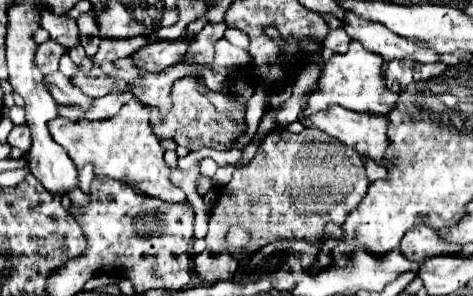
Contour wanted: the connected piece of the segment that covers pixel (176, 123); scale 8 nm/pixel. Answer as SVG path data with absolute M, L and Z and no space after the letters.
M196 77L178 79L174 83L174 89L172 89L172 101L174 101L174 107L168 111L168 115L164 119L160 117L160 111L156 107L148 107L148 111L152 115L152 129L156 131L158 137L170 137L178 145L182 145L182 147L186 147L190 151L196 151L200 147L230 149L230 143L238 135L242 135L242 131L238 129L238 125L234 121L230 121L230 117L226 113L216 111L208 103L208 99L198 93Z

